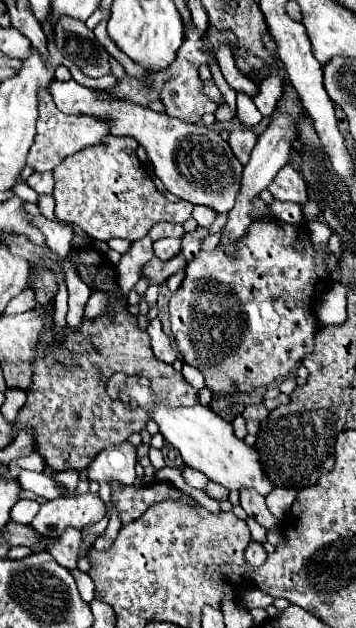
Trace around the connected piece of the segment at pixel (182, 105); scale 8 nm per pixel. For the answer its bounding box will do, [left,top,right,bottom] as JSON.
[152,26,236,124]

